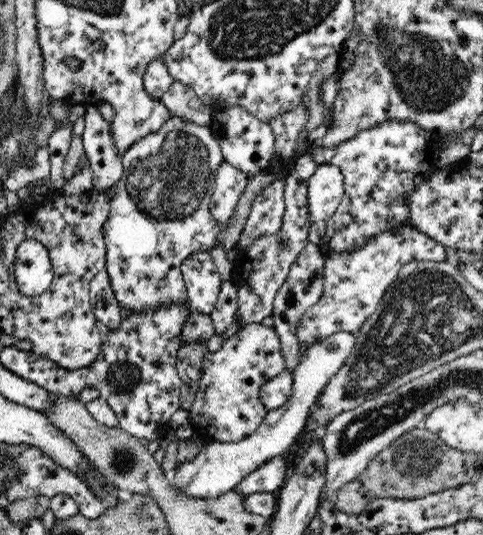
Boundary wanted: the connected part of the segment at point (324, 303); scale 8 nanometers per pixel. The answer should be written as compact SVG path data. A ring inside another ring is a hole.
M408 223L382 231L361 248L349 252L327 253L326 241L322 245L326 254L323 271L322 297L306 310L297 325L296 335L301 347L312 344L339 331L357 332L381 305L386 289L397 279L400 269L410 261L446 262L446 246L415 229Z

